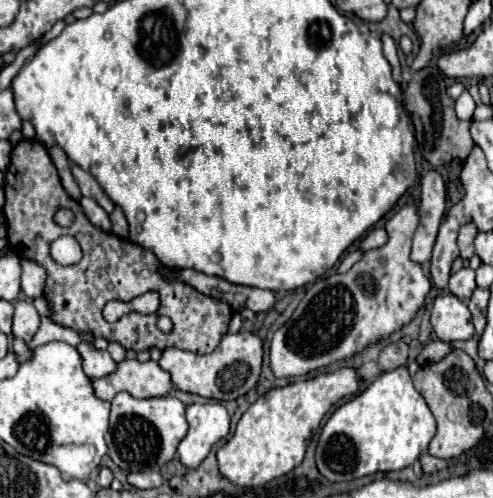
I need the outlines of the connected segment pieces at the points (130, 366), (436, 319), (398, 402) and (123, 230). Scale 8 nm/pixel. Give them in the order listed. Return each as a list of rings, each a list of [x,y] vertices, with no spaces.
[[[124,359],[108,377],[90,381],[96,397],[100,397],[102,401],[112,401],[120,391],[128,391],[138,399],[148,399],[162,397],[172,389],[170,375],[162,371],[156,361],[140,363],[136,359]]]
[[[452,293],[440,295],[434,301],[430,321],[432,321],[436,335],[442,341],[458,341],[458,339],[474,337],[474,325],[472,325],[470,309],[464,301],[460,301]]]
[[[398,367],[376,377],[360,395],[332,413],[318,439],[316,465],[328,481],[352,481],[378,471],[398,471],[412,465],[428,449],[434,433],[434,415],[414,389],[408,369]]]
[[[116,207],[112,213],[110,213],[110,219],[112,219],[112,233],[118,235],[118,237],[124,237],[128,239],[128,221],[122,213],[120,207]]]

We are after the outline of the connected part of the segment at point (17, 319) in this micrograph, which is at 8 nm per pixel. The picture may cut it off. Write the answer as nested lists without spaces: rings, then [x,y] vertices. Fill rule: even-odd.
[[[16,301],[14,305],[14,325],[12,325],[12,335],[20,337],[24,341],[30,341],[34,333],[40,327],[40,315],[34,307],[32,301]]]

